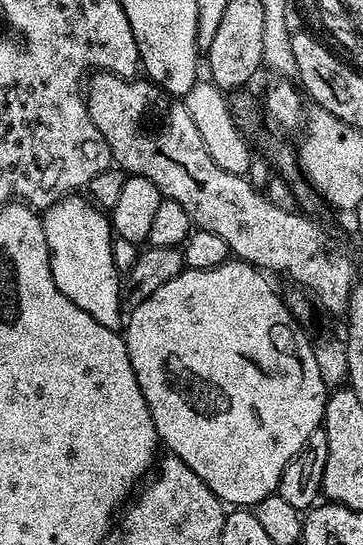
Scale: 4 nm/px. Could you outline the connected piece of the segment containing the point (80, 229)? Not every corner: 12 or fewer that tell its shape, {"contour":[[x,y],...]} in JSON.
{"contour":[[71,193],[41,212],[52,281],[118,331],[107,212]]}

